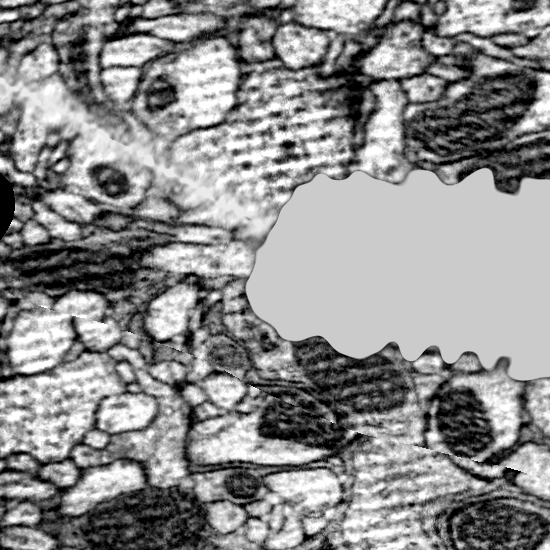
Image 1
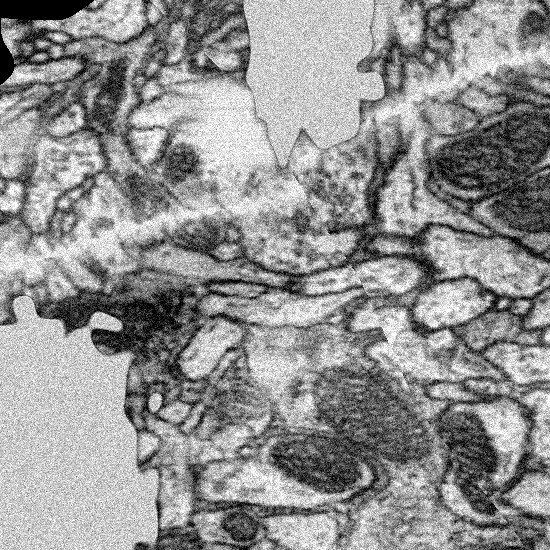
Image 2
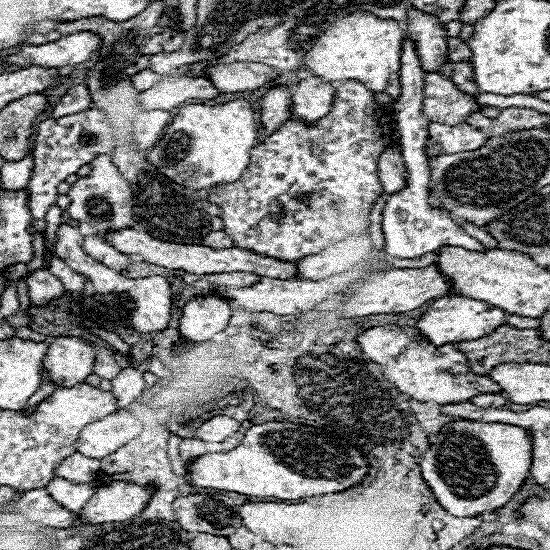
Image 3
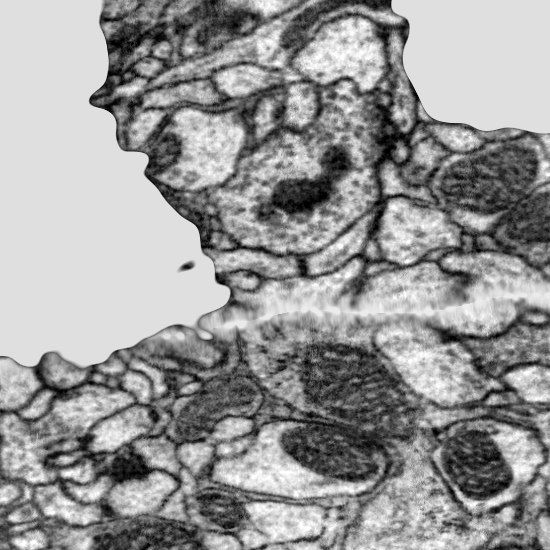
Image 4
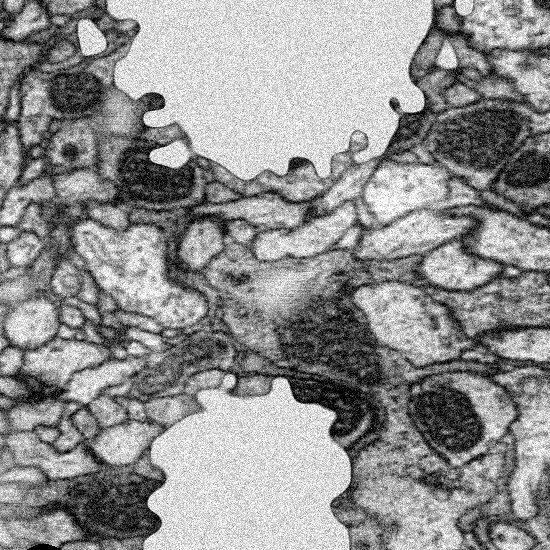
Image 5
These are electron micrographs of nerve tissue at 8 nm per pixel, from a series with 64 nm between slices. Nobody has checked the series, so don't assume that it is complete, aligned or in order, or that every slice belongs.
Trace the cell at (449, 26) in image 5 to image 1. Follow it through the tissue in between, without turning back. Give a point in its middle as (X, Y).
(439, 46)

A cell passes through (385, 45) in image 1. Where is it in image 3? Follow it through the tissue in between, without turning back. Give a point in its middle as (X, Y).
(443, 103)

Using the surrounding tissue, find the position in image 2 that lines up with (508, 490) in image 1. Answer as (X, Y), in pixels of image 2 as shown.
(508, 536)

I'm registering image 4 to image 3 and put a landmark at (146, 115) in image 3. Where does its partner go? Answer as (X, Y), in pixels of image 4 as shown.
(138, 116)

